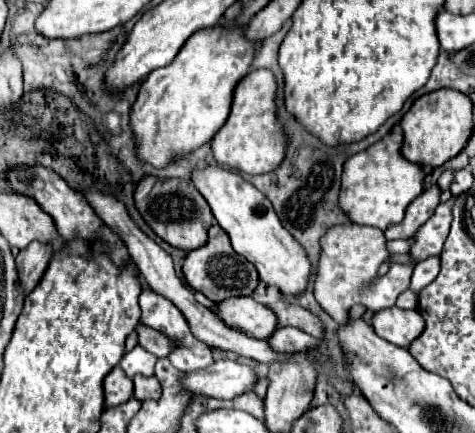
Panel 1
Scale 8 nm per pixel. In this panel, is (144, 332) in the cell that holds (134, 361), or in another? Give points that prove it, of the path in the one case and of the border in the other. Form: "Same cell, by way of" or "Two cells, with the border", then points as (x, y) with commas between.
Two cells, with the border (138, 345), (146, 349), (146, 351), (149, 351), (152, 355), (155, 355), (157, 358)

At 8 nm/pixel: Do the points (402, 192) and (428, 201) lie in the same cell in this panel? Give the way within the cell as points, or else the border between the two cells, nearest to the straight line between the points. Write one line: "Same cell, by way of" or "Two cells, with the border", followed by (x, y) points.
Two cells, with the border (384, 232), (391, 224), (404, 220), (406, 209), (410, 206), (410, 203), (413, 203), (414, 199), (417, 199), (427, 186)

